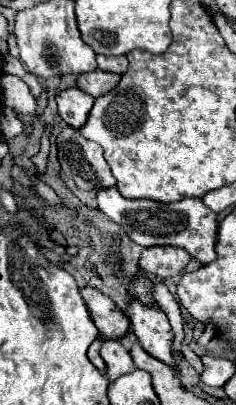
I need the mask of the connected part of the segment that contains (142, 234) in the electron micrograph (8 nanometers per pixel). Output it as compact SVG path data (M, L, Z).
M116 187L98 191L98 209L118 223L134 243L142 247L154 245L172 245L186 249L192 257L196 257L202 265L214 259L214 243L216 243L216 213L210 211L202 199L182 199L176 203L156 203L148 199L124 199Z

